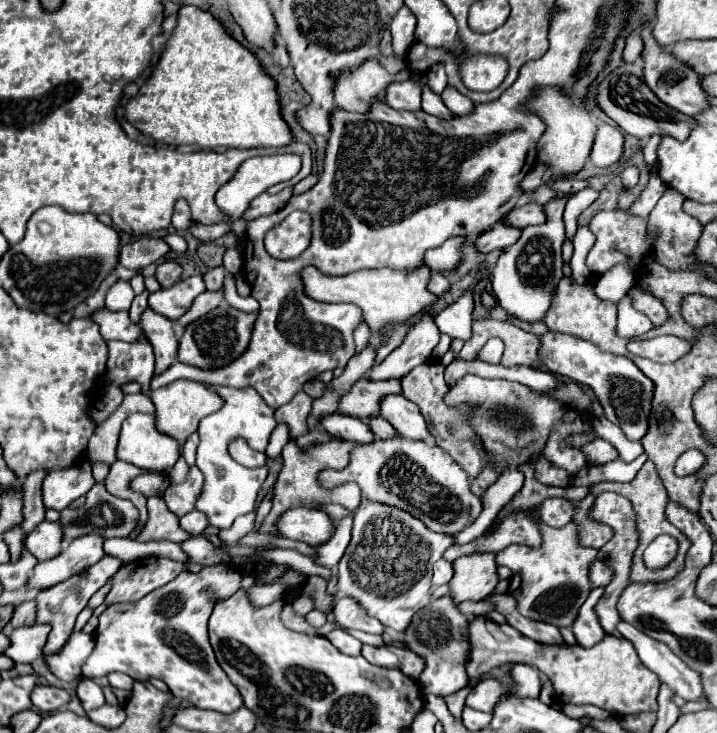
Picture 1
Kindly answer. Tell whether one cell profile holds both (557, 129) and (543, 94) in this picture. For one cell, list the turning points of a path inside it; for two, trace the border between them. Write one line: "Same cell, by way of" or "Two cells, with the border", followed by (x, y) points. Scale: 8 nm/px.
Same cell, by way of (557, 112)

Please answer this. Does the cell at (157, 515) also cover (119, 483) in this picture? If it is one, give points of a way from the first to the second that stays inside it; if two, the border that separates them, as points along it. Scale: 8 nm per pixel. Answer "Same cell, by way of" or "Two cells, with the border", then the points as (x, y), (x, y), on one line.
Two cells, with the border (137, 539), (138, 535), (140, 535), (140, 533), (144, 530), (146, 521), (148, 521), (148, 498)

